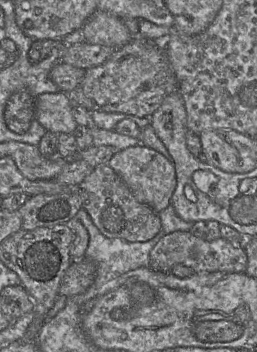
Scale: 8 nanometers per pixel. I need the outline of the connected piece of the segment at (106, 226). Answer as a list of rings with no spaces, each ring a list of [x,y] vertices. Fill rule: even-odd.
[[[99,164],[78,185],[82,208],[94,225],[107,238],[119,238],[128,242],[146,242],[161,230],[159,213],[140,203],[121,177],[108,165]]]

